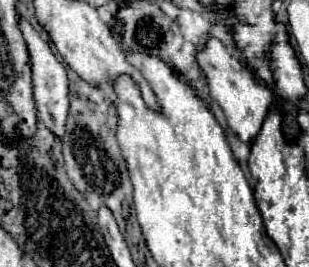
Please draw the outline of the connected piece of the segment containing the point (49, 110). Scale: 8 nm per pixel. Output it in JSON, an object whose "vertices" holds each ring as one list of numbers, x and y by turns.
{"vertices":[[19,16,19,26,23,32,23,38,27,42,29,58,31,58,31,72,33,72,33,94,35,94,35,104,37,104,37,116,39,120,57,136,65,132,65,122,67,122,67,110,69,110,69,80,63,64,55,58,51,52,49,44,41,40,39,32,23,18]]}

